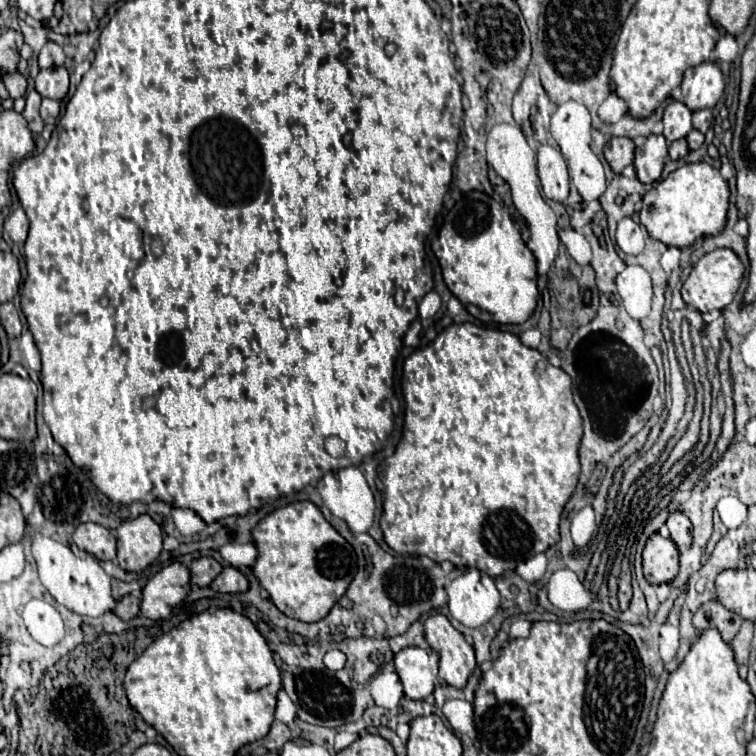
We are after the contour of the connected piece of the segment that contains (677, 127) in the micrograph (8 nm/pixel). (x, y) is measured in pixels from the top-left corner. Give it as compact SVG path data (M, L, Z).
M670 102L664 110L664 136L668 142L684 138L692 130L692 110L684 102Z

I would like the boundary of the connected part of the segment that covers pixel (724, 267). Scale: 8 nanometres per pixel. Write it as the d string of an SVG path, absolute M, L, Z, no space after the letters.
M718 248L718 250L712 250L708 254L704 254L694 266L692 266L692 272L690 276L684 280L682 284L682 298L688 306L700 310L700 312L710 312L710 310L722 310L724 306L728 306L734 298L734 294L738 292L740 288L740 282L742 282L742 276L744 276L744 266L742 262L738 260L738 256L732 252L732 250L726 250L726 248Z

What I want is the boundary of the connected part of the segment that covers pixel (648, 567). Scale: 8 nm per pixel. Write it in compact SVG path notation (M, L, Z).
M654 532L642 552L642 566L644 566L644 578L650 584L662 584L672 582L678 572L678 548L672 544L670 536L662 536L660 532Z

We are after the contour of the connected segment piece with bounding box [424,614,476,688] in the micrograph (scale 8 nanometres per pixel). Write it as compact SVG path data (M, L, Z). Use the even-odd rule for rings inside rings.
M434 614L424 622L424 636L432 650L440 654L440 676L444 682L464 688L476 668L474 646L466 642L444 614Z

